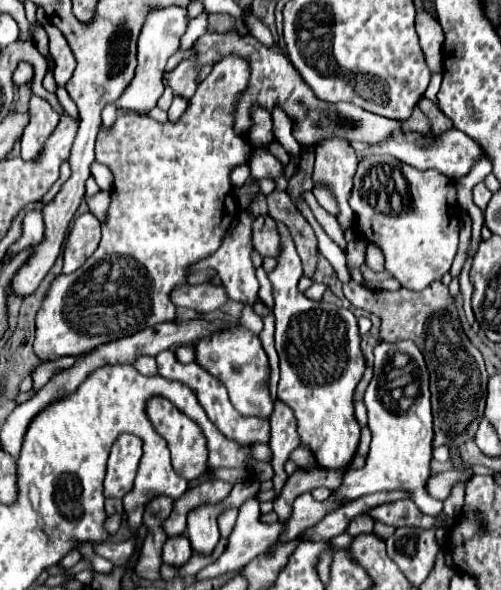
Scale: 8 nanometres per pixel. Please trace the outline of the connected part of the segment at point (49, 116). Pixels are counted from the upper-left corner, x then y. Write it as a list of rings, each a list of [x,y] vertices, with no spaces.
[[[31,97],[29,113],[31,113],[31,121],[21,137],[23,161],[35,161],[41,155],[45,141],[49,139],[49,135],[55,131],[59,123],[59,113],[55,113],[45,99]]]

